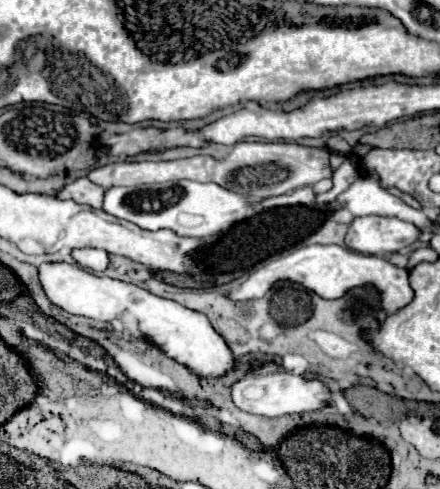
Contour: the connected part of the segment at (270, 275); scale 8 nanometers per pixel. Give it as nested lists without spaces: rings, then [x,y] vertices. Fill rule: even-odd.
[[[312,244],[312,246],[300,248],[294,254],[282,256],[282,258],[266,264],[264,268],[254,272],[242,284],[242,288],[230,292],[230,298],[236,298],[236,300],[262,298],[272,288],[272,284],[276,284],[278,280],[298,282],[306,290],[312,290],[318,296],[328,298],[328,300],[344,296],[350,288],[370,284],[382,294],[382,308],[390,314],[396,314],[398,310],[402,310],[402,306],[408,306],[414,298],[414,290],[408,284],[408,270],[392,266],[388,260],[382,260],[382,258],[376,258],[376,256],[356,254],[356,252],[352,252],[348,248],[342,248],[342,246],[324,246],[324,244]]]

